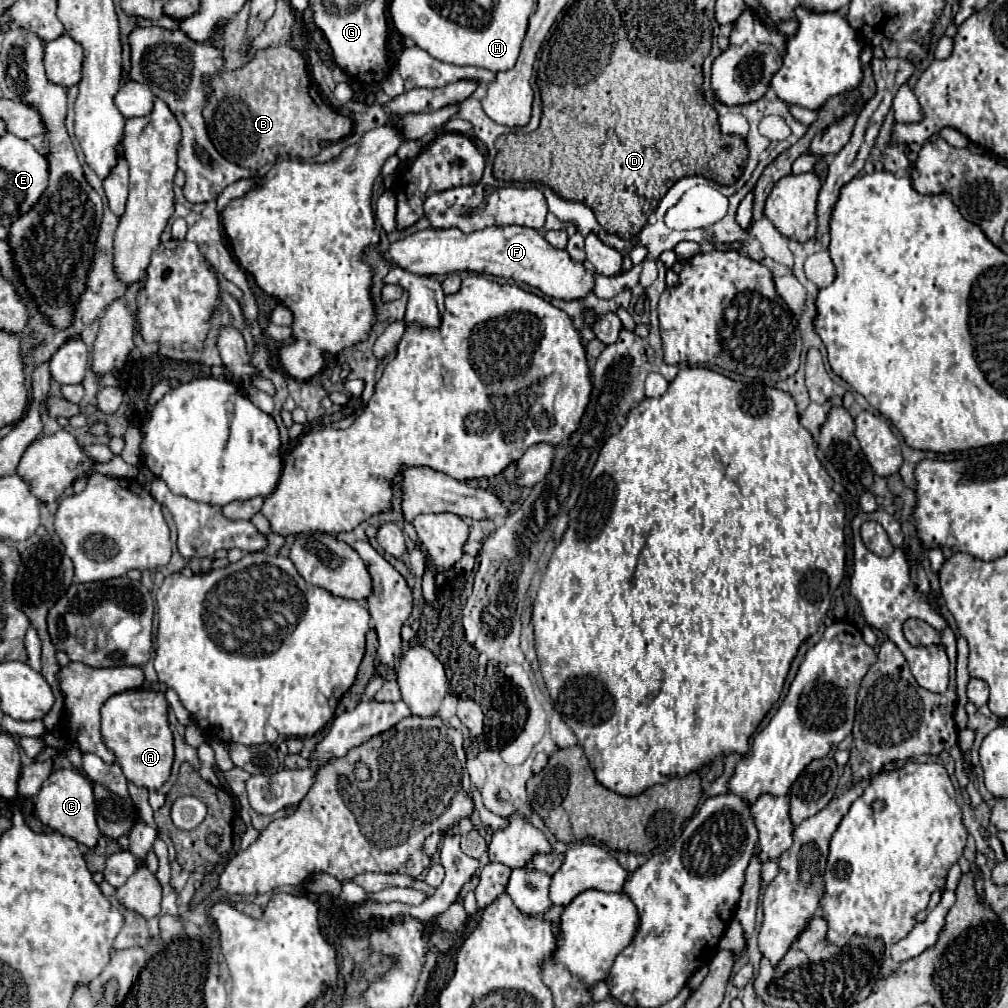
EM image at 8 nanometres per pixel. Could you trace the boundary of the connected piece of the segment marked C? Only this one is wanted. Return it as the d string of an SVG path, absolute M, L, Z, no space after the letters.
M54 770L42 784L42 790L36 798L36 814L42 824L50 826L54 832L62 836L74 838L78 844L86 844L88 848L96 846L100 838L100 830L96 826L96 810L94 810L94 794L92 784L76 770Z

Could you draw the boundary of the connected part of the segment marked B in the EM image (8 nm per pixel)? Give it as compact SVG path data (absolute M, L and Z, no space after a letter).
M276 46L256 52L256 56L242 68L214 76L210 84L210 98L204 108L208 134L216 150L230 162L252 172L286 158L312 158L320 152L320 142L336 142L352 132L352 120L334 112L324 98L310 86L306 60L292 46Z

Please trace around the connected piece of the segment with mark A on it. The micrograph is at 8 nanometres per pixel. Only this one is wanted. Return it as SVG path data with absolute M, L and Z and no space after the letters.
M136 688L114 694L100 708L102 742L114 752L124 776L148 790L158 790L168 778L174 762L174 736L168 724L168 700L162 692Z

